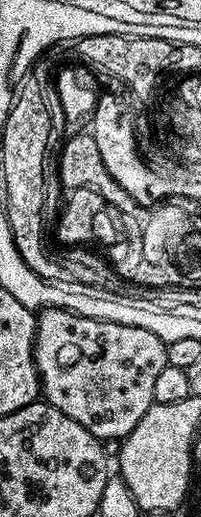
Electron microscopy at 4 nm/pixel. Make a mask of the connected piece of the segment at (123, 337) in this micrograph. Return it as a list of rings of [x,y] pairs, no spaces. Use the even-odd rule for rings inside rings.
[[[46,307],[36,315],[36,344],[32,350],[36,372],[40,374],[43,398],[54,405],[66,417],[78,421],[98,440],[124,440],[142,421],[146,409],[156,402],[154,385],[162,369],[168,366],[166,344],[150,329],[138,329],[138,325],[118,325],[114,321],[102,321],[94,317],[82,317],[61,307]]]

